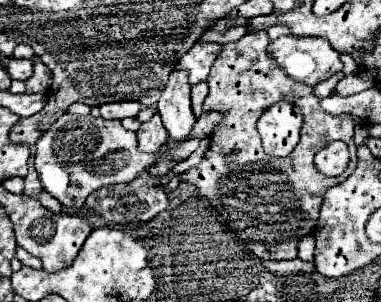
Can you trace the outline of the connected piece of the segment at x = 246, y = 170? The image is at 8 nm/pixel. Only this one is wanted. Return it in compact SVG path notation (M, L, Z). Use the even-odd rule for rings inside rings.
M263 30L249 32L243 40L231 44L231 100L223 90L213 90L211 96L207 96L203 108L219 108L223 120L213 128L209 138L211 146L201 164L189 168L179 178L181 182L195 186L199 196L213 204L213 208L225 218L227 226L237 234L239 242L243 242L257 258L293 260L297 258L299 240L311 234L317 226L325 190L347 180L357 166L353 144L355 126L349 114L327 114L319 106L319 98L313 94L311 86L287 78L287 74L267 56L267 44L269 38ZM279 100L299 100L299 108L305 116L301 146L295 146L287 158L267 156L257 132L259 116ZM333 140L347 142L351 150L351 164L345 174L337 178L323 176L313 164L315 154Z

